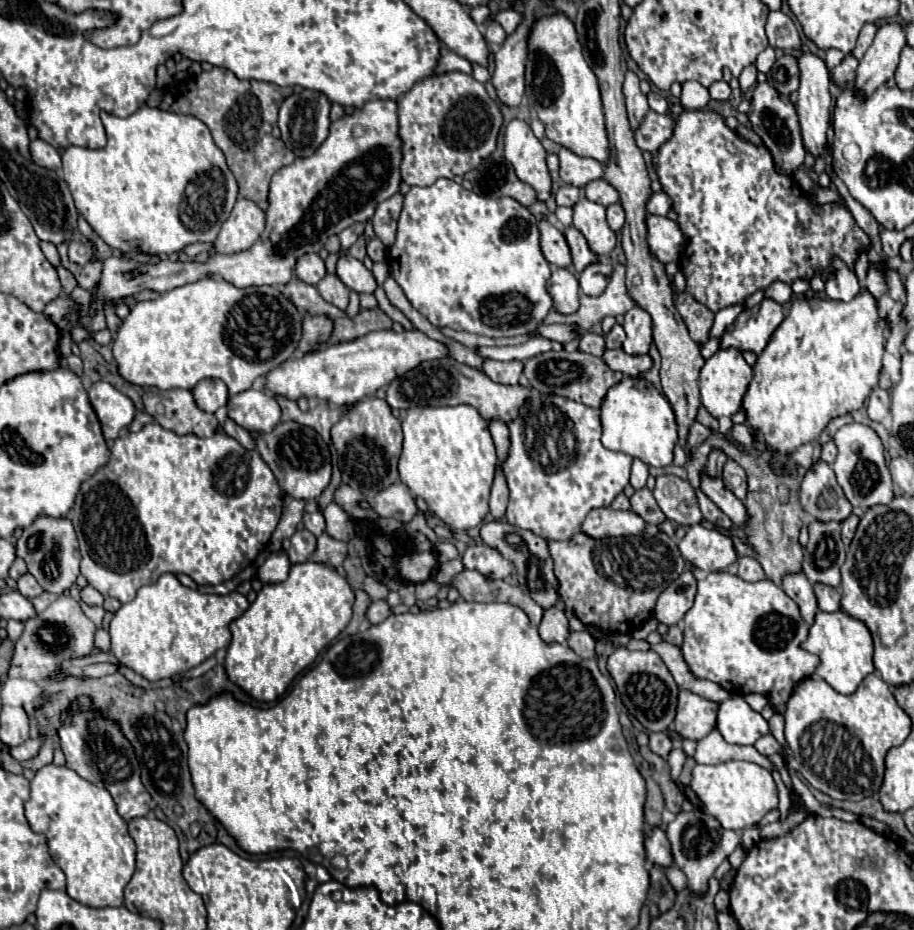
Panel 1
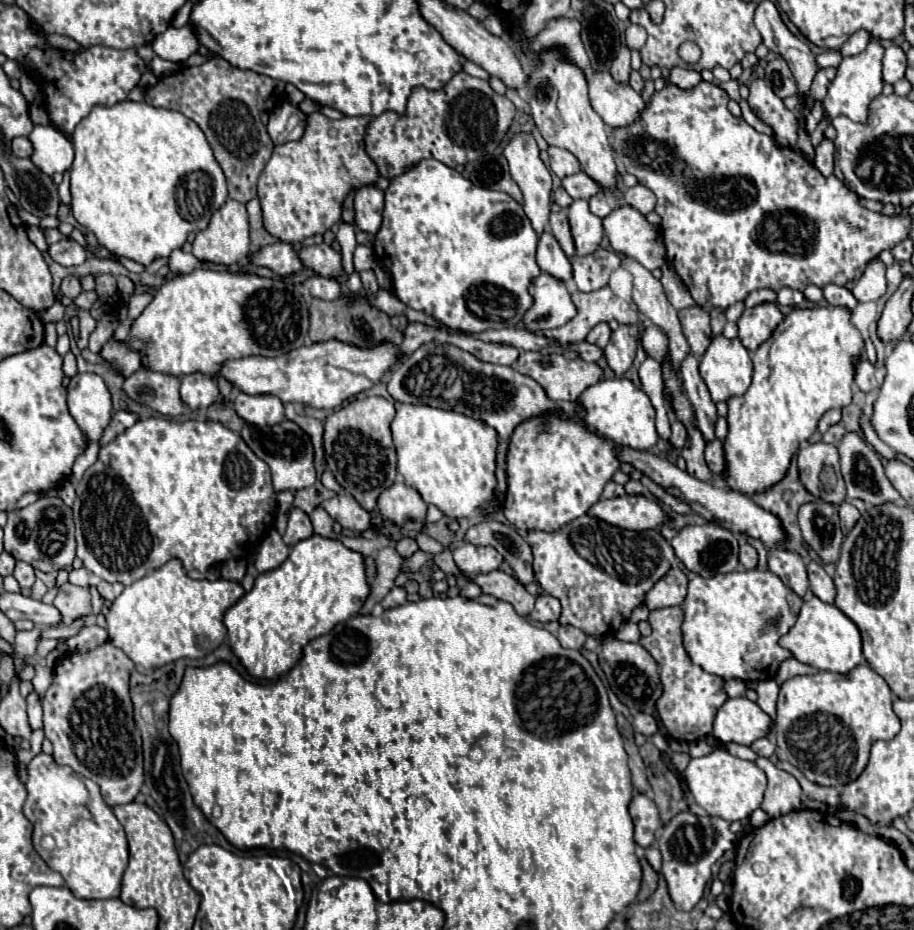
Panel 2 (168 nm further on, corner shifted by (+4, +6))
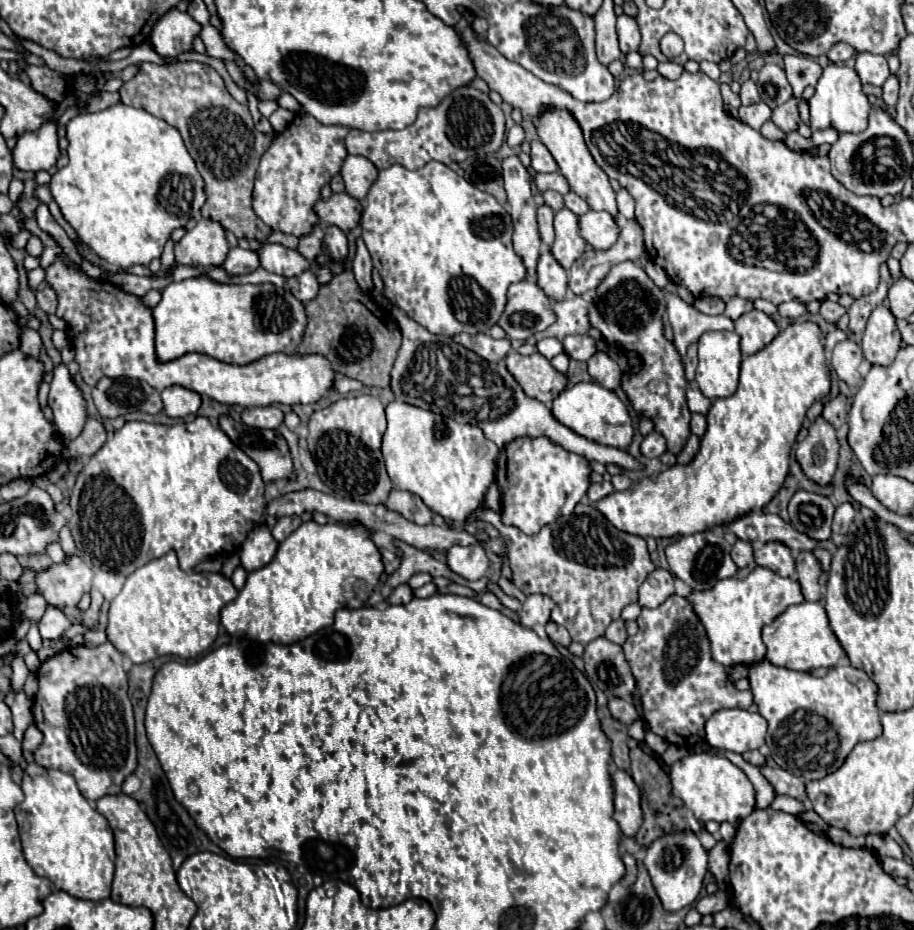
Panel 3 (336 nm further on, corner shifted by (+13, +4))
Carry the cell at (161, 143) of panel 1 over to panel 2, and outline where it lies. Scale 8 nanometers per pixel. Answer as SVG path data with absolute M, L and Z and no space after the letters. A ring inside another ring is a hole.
M123 100L121 104L115 104L109 108L95 106L91 110L91 114L77 124L77 128L73 132L73 148L75 148L75 162L71 166L71 210L73 210L75 220L81 226L85 226L89 232L93 232L97 236L99 244L105 246L107 250L111 250L113 254L131 258L131 260L141 262L145 266L149 266L157 258L167 258L175 248L181 248L187 240L187 234L193 230L203 230L207 220L213 216L213 212L219 210L219 206L223 206L227 200L225 176L223 176L223 170L219 168L215 156L213 156L211 146L207 144L205 134L201 132L201 128L193 120L189 120L181 112L155 108L155 106L149 106L145 102L131 102L131 100Z

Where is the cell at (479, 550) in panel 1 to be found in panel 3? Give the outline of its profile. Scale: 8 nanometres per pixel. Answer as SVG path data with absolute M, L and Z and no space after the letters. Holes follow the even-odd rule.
M480 544L452 546L448 550L448 566L466 580L478 580L488 570L488 556Z

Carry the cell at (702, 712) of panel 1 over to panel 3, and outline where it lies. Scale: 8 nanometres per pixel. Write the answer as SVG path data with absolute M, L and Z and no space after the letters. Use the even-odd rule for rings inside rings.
M674 594L658 608L642 608L638 616L638 626L638 634L630 636L622 648L636 678L636 688L642 700L642 716L654 734L662 736L670 744L690 748L704 742L704 722L716 710L748 708L752 704L752 692L738 692L728 680L724 666L712 662L712 656L708 654L708 638L704 634L704 626L700 626L700 620L696 618L696 614L692 614L692 606L688 606L686 598Z

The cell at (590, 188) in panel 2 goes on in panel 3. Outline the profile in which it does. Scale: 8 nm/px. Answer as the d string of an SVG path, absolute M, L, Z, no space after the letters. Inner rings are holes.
M552 172L552 174L536 174L536 186L544 192L544 190L556 190L562 196L570 192L570 184L568 180L560 174L560 172Z

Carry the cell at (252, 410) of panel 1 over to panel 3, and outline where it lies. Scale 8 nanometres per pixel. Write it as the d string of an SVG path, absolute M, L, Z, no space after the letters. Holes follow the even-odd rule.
M252 406L242 410L242 422L250 428L276 428L284 420L278 406Z

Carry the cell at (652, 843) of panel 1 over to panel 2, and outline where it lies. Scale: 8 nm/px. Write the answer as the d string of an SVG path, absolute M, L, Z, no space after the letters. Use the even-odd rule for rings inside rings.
M635 792L631 804L629 804L629 814L635 824L635 842L643 848L651 846L655 840L655 830L661 826L659 820L659 810L655 802L641 792Z

